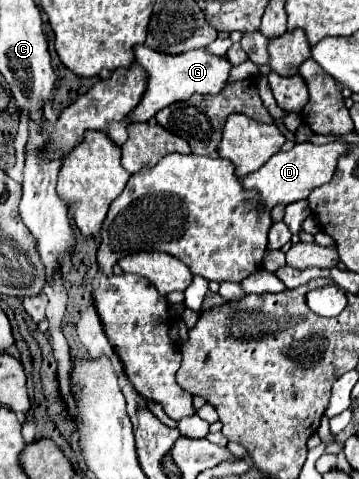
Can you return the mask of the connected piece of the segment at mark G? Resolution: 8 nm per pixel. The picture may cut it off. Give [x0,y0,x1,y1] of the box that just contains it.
[128,46,232,122]

